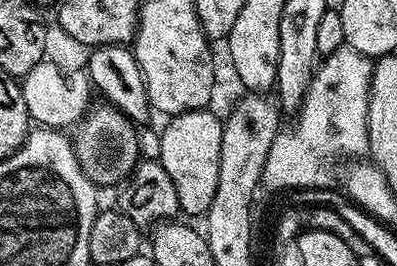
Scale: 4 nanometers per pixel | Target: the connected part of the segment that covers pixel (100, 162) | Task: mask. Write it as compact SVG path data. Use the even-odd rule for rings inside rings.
M110 104L92 105L78 123L76 134L73 134L75 155L81 168L87 173L90 182L96 187L115 186L127 181L131 171L139 165L139 134L136 123L126 118L119 107Z

